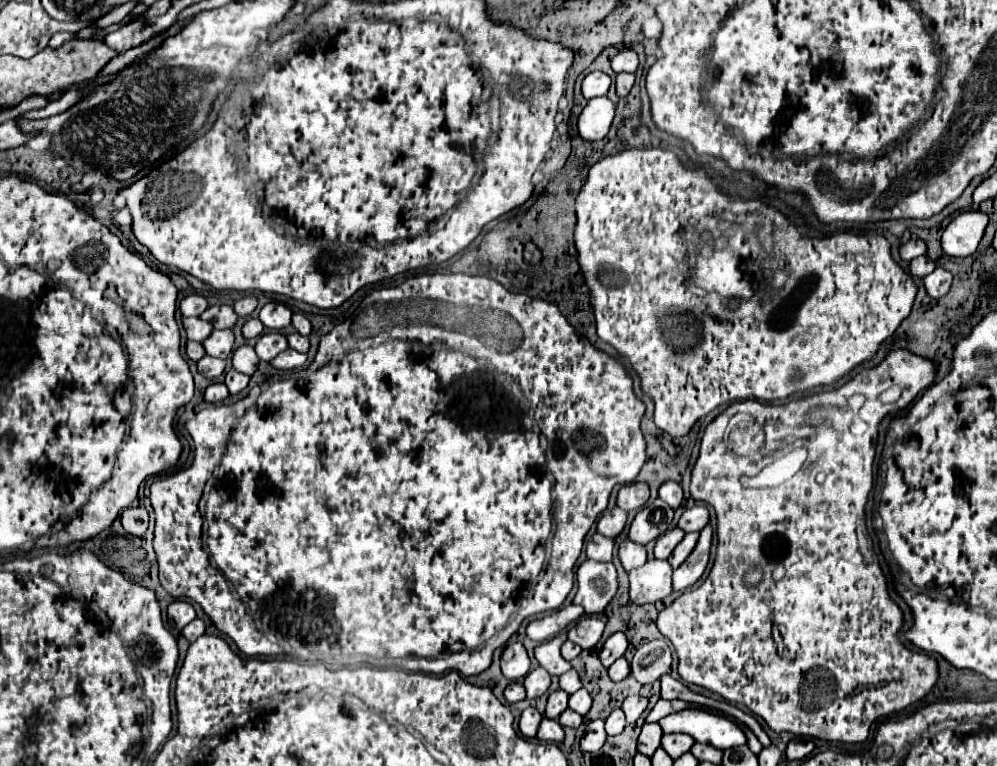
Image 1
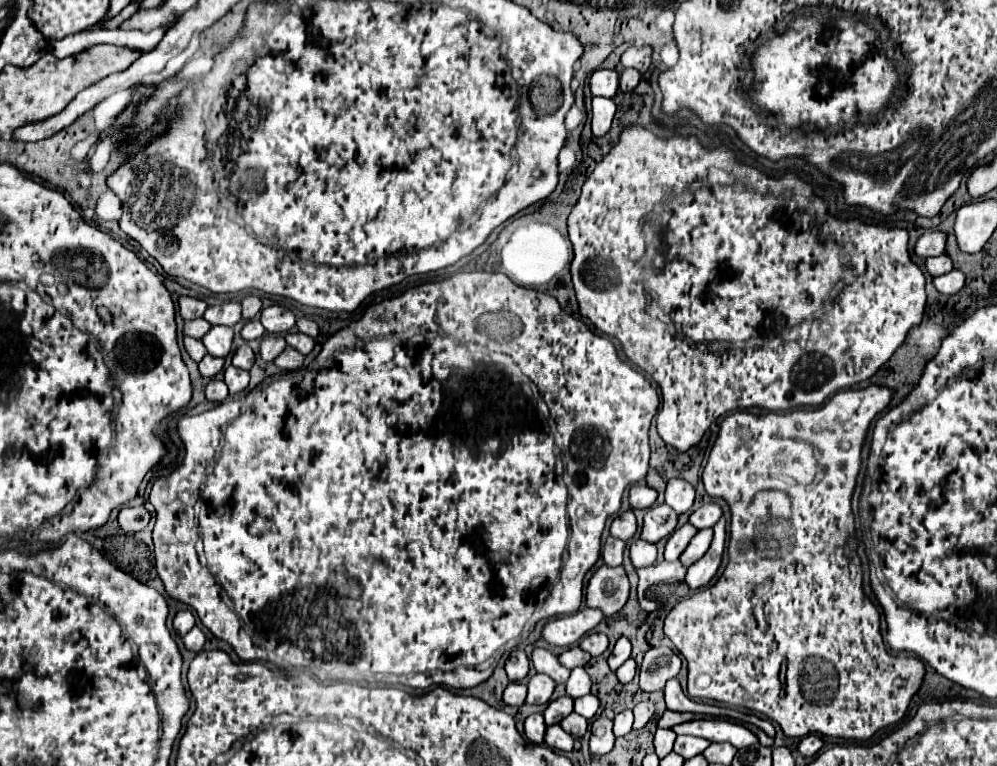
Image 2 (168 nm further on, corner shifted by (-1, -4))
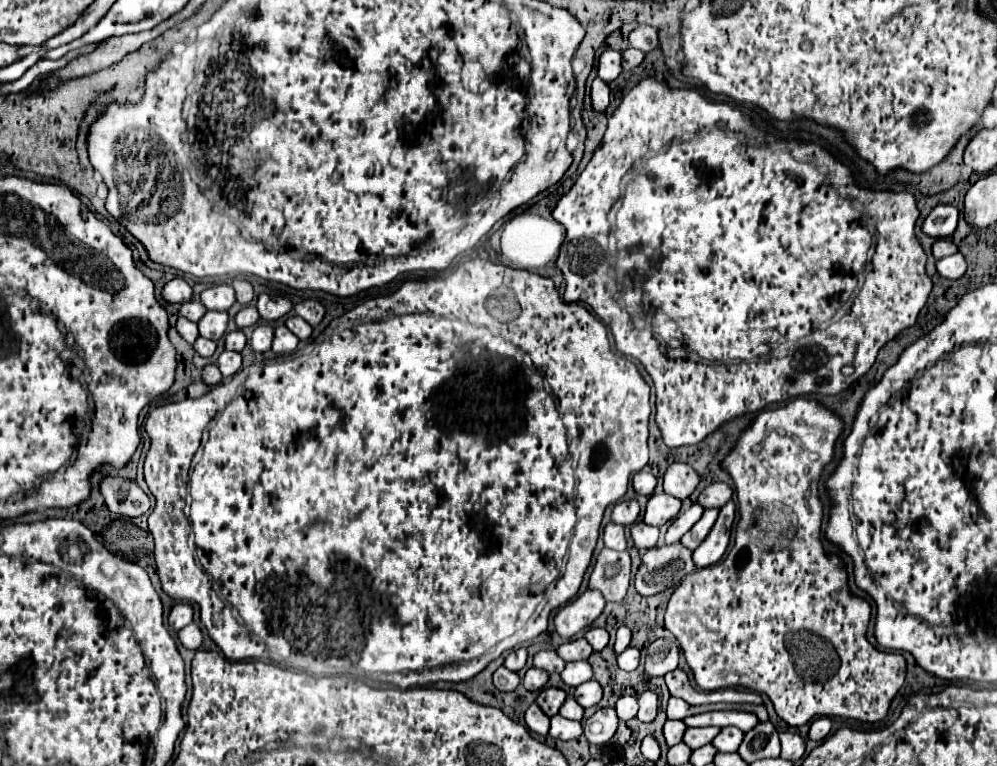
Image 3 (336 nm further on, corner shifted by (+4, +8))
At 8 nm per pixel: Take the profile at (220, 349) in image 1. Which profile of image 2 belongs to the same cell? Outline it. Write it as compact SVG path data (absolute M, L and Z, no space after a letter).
M212 326L210 332L202 338L202 344L206 346L210 356L218 356L218 358L226 358L232 350L232 338L234 332L228 326Z

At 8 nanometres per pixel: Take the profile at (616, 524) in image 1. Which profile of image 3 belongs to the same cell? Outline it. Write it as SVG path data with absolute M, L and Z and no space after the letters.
M623 500L623 502L615 504L611 518L615 524L629 526L637 520L637 516L639 516L639 502L637 500Z

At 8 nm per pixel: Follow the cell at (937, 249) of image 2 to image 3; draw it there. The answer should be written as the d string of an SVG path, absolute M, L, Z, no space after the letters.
M939 204L931 210L923 224L923 232L935 238L947 238L955 232L959 220L959 210L949 204Z

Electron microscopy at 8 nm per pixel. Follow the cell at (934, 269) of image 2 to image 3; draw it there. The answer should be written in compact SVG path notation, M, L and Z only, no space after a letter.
M937 240L935 244L933 244L933 256L935 258L945 258L945 256L949 256L949 254L955 254L959 248L951 242L951 240Z

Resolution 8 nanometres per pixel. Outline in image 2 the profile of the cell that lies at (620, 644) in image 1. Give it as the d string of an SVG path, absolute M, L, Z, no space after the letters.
M618 638L612 654L608 656L608 666L610 670L618 670L628 658L630 658L630 640L628 638Z

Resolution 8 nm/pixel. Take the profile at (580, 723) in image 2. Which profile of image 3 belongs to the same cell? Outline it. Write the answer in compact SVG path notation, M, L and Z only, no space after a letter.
M567 696L567 702L561 706L561 716L565 716L567 720L583 720L583 708L575 702L573 696Z

